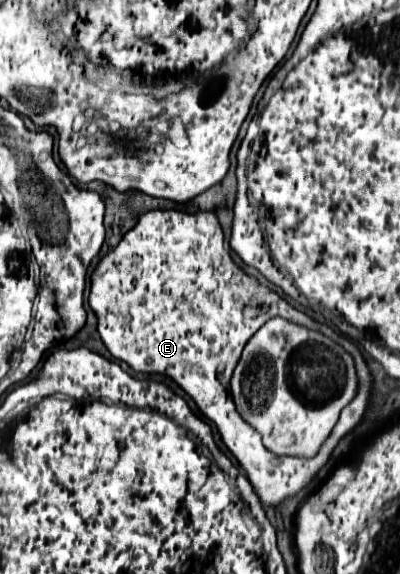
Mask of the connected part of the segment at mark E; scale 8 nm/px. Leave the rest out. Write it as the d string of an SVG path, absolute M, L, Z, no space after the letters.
M153 210L147 212L139 218L139 222L123 236L123 240L119 242L119 246L115 250L111 250L101 262L99 268L93 272L91 276L91 296L89 296L89 306L95 310L97 314L97 330L99 336L103 340L103 344L109 348L109 352L117 358L127 362L135 372L147 372L147 374L165 374L169 378L173 378L199 406L199 410L217 424L217 430L221 434L221 440L225 442L225 446L233 452L233 456L239 460L241 468L247 470L247 476L251 480L251 484L255 486L263 506L275 506L279 504L283 498L297 494L315 474L317 470L327 462L327 458L331 456L333 448L337 446L337 442L351 432L357 422L361 420L367 400L369 400L369 392L371 392L371 376L367 370L363 370L363 380L359 384L359 390L363 396L355 396L351 404L347 404L341 412L341 418L337 422L337 426L333 428L331 436L323 442L323 446L319 448L319 452L313 458L293 458L293 456L279 456L273 454L271 450L267 450L263 446L261 434L249 426L249 422L245 422L237 408L235 402L231 398L231 390L229 390L229 380L231 380L231 370L235 368L243 346L247 344L247 340L269 320L275 316L287 318L291 322L299 322L307 328L315 328L321 330L325 336L337 340L347 352L351 352L351 356L355 358L357 366L365 366L361 352L345 338L341 338L339 334L335 334L331 328L327 326L319 326L315 324L311 318L307 318L305 314L293 310L293 306L287 304L285 298L281 298L277 292L271 292L265 286L259 286L255 278L247 276L229 256L229 252L223 248L223 230L215 218L215 214L211 212L197 212L197 214L187 214L187 212L179 212L179 210Z

